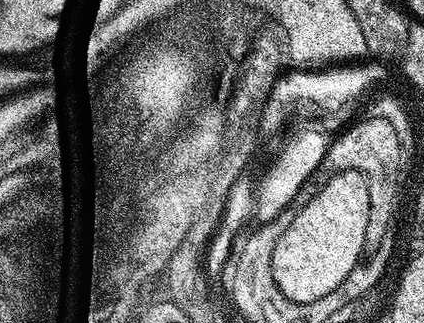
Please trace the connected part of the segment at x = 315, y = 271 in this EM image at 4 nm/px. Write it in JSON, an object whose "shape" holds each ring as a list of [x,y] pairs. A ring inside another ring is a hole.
{"shape":[[[343,170],[330,174],[326,179],[328,181],[316,191],[315,197],[308,199],[307,206],[291,222],[286,222],[286,229],[276,243],[269,266],[270,280],[275,282],[288,299],[302,305],[313,303],[341,287],[341,283],[345,283],[347,276],[355,270],[355,266],[364,256],[364,245],[367,241],[370,183],[366,175],[359,170]]]}

